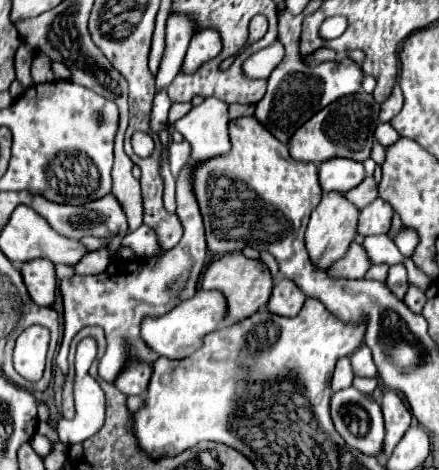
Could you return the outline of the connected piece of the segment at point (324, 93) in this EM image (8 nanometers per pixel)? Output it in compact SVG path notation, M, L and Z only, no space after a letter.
M286 50L284 60L272 70L268 78L268 90L264 98L256 104L256 118L280 140L288 142L292 132L310 120L316 112L326 108L340 96L358 92L364 80L364 70L358 62L348 56L338 56L334 62L320 62L316 66L306 66L296 50Z

